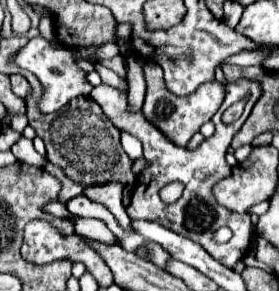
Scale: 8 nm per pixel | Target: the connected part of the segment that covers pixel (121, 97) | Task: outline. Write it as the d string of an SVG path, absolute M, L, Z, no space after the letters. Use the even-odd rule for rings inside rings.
M242 80L242 82L228 82L226 84L226 100L220 106L220 110L214 114L214 124L216 124L216 132L212 138L206 138L196 150L186 150L176 146L174 142L170 142L154 124L150 124L142 112L132 112L128 106L128 94L124 90L116 90L112 86L100 84L96 86L90 96L92 100L96 100L102 108L102 112L106 114L106 118L120 130L120 132L128 132L132 136L136 136L142 146L144 146L144 158L148 160L148 166L138 174L136 180L136 188L132 192L132 202L128 206L128 214L132 214L132 218L142 218L142 220L156 220L162 226L198 242L214 260L222 262L226 268L234 268L238 260L242 260L250 248L250 240L254 234L254 226L250 222L250 214L238 214L238 212L230 212L228 208L220 206L212 194L212 184L216 184L220 178L230 176L232 168L226 162L226 152L228 146L232 142L232 136L240 130L240 126L246 122L254 102L260 98L262 88L256 82L250 80ZM246 98L246 108L244 114L234 120L232 124L224 124L222 122L222 114L228 106L232 106L236 100ZM168 182L184 182L186 190L182 194L182 198L174 204L164 204L158 196L160 188ZM222 226L228 226L232 230L232 238L226 244L216 244L214 240L214 232Z

